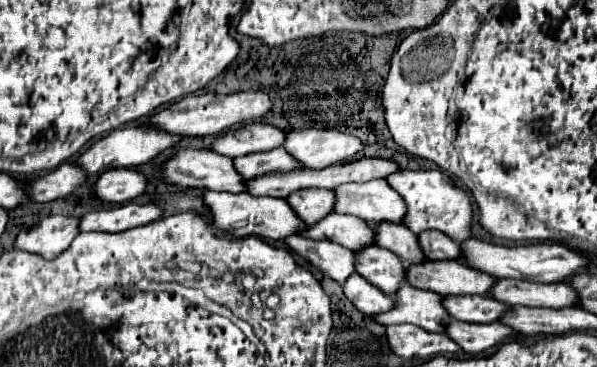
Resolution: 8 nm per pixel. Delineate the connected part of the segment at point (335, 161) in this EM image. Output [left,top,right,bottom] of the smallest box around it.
[283,127,363,169]

